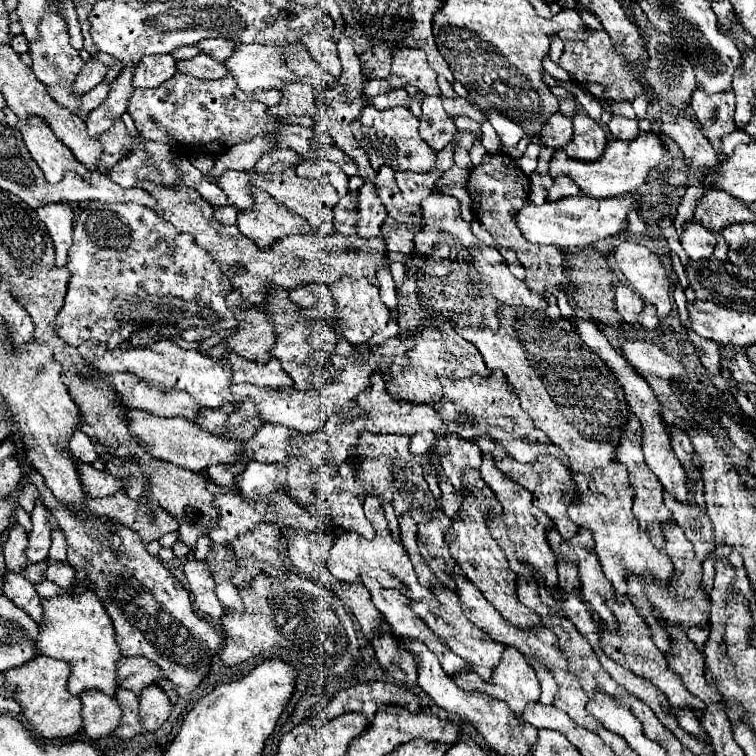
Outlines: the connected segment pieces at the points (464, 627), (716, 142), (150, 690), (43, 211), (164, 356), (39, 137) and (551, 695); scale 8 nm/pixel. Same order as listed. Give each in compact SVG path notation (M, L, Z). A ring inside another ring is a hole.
M403 513L403 517L399 519L399 525L401 525L401 539L403 539L403 545L405 545L405 549L407 549L409 557L411 557L413 567L415 567L417 579L419 579L421 585L429 587L434 595L434 599L431 603L429 603L429 601L411 601L411 607L413 607L415 613L433 629L433 633L439 635L439 637L447 643L447 647L449 647L455 655L459 655L461 659L469 661L469 663L473 665L475 673L479 673L485 681L491 681L491 677L493 677L493 673L495 673L495 665L499 665L499 661L501 661L501 657L503 657L505 645L499 645L497 641L491 641L491 637L487 637L487 633L479 631L477 625L471 625L471 621L463 615L463 609L461 609L461 605L459 605L457 594L452 592L447 586L441 584L439 579L433 575L433 571L431 571L429 565L425 563L423 555L419 553L417 523L411 519L409 513ZM405 519L409 519L409 521L405 521ZM405 523L407 523L407 529L411 531L411 539L405 539L405 537L403 537L403 525L405 525ZM413 535L415 535L417 539L413 539Z
M695 91L691 97L691 107L697 115L703 135L707 137L707 141L711 143L715 153L723 155L721 139L735 131L733 91L725 91L725 93L717 93L717 95L705 95L701 91Z
M151 685L141 691L139 701L141 701L139 711L141 711L143 727L147 731L159 729L171 713L171 701L169 701L167 693L159 685Z
M49 203L37 209L39 219L47 225L55 245L55 265L63 267L67 249L73 243L73 209L65 203Z
M171 339L157 341L149 347L131 347L127 351L121 349L107 349L105 345L95 345L91 341L81 343L79 347L81 357L101 373L115 373L115 371L129 371L137 377L149 381L155 387L163 389L183 389L195 397L197 403L217 409L221 403L235 403L235 397L231 393L231 365L227 359L213 359L207 355L201 355L199 351L185 351L177 347Z
M33 117L29 121L17 121L17 129L21 131L31 157L43 171L45 181L59 183L63 179L65 171L79 173L79 177L83 177L83 181L89 181L91 173L79 161L75 161L75 155L71 153L71 149L67 145L63 145L53 135L43 135L43 125L45 123L37 117Z
M529 657L527 661L529 661L529 663L533 665L533 669L537 671L537 677L539 677L541 687L543 687L541 703L547 705L547 707L551 707L553 701L555 701L555 697L557 697L557 693L559 693L559 685L557 685L555 677L551 677L551 673L547 673L547 669L543 669L543 667L539 665L539 661L535 661L535 659L531 659L531 657Z

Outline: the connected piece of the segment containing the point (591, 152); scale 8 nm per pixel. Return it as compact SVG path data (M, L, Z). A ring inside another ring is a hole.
M575 113L573 115L573 141L563 147L567 157L571 159L599 159L603 155L603 149L607 145L607 135L601 129L601 125L591 119L585 113Z

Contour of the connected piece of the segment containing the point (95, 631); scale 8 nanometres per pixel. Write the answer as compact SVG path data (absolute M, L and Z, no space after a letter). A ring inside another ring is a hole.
M91 589L71 595L63 593L59 597L43 599L43 611L45 611L45 621L39 625L39 655L49 655L55 659L63 659L71 665L71 675L69 675L69 691L73 695L81 695L89 689L103 691L109 697L115 697L119 689L119 679L117 679L117 663L121 659L119 645L115 641L115 631L111 625L111 619L95 593Z

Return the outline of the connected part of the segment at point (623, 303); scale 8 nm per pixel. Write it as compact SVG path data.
M617 283L615 307L623 319L639 319L639 313L643 311L643 299L629 285Z

